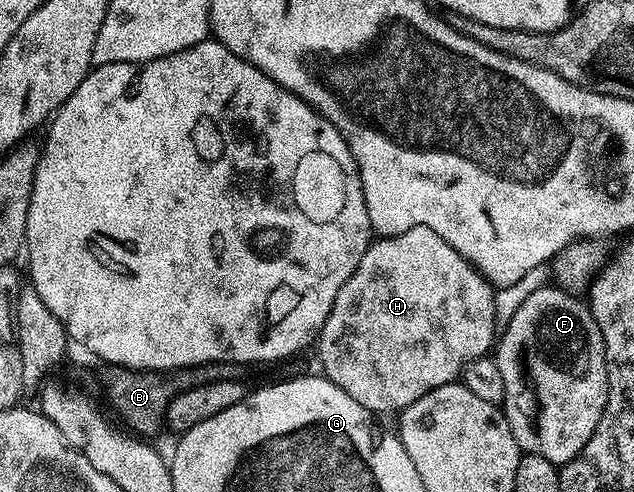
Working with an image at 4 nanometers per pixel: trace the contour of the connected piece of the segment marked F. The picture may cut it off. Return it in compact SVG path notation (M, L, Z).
M544 286L533 290L533 294L529 294L529 298L525 298L525 302L521 302L521 306L517 306L517 310L506 321L507 329L504 332L502 329L501 335L493 348L493 359L497 370L501 374L501 382L503 383L503 403L501 407L503 416L513 430L513 438L518 442L524 453L549 458L549 462L553 462L556 466L569 463L586 446L589 438L597 430L607 405L607 359L605 358L607 346L603 343L603 335L593 318L590 307L584 301L582 304L579 300L582 299L578 295L564 292L558 286Z

